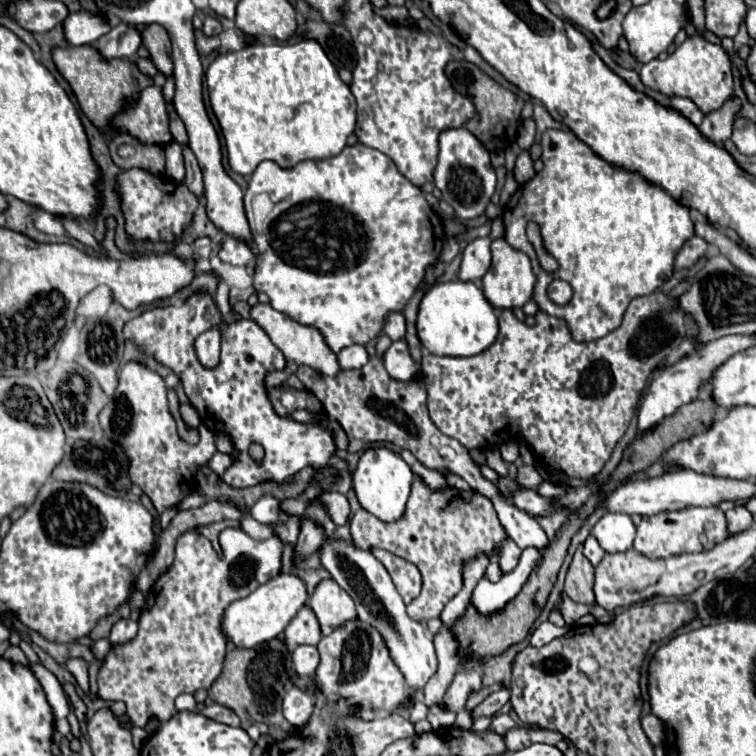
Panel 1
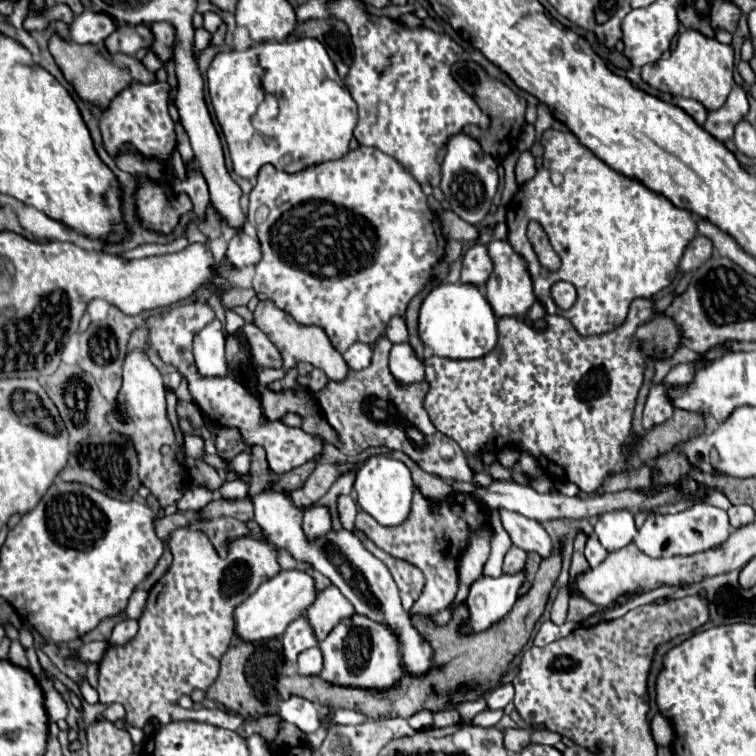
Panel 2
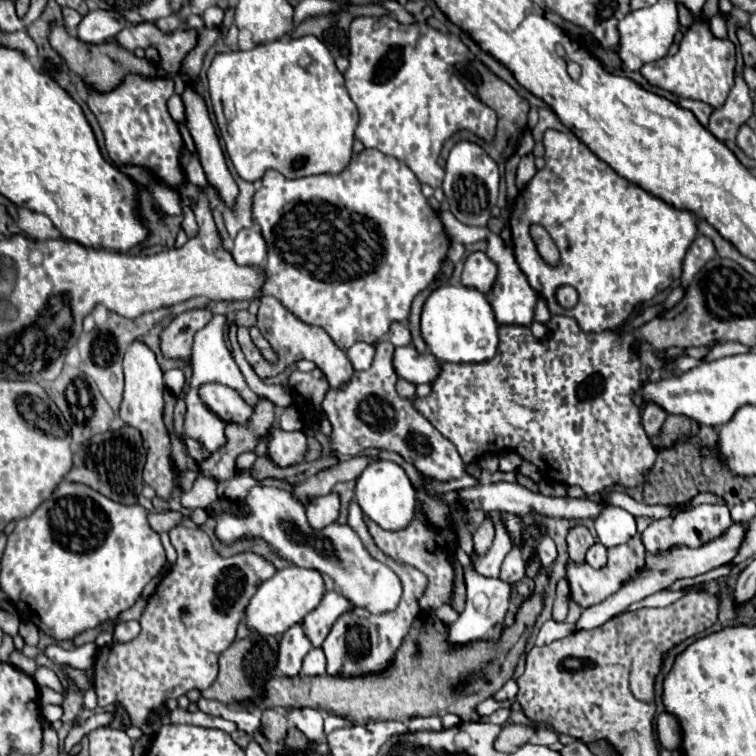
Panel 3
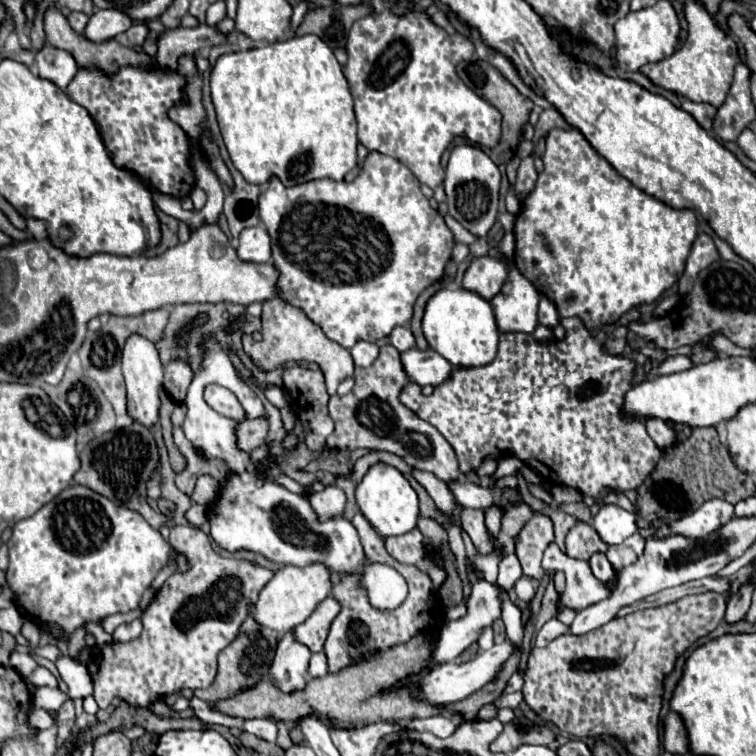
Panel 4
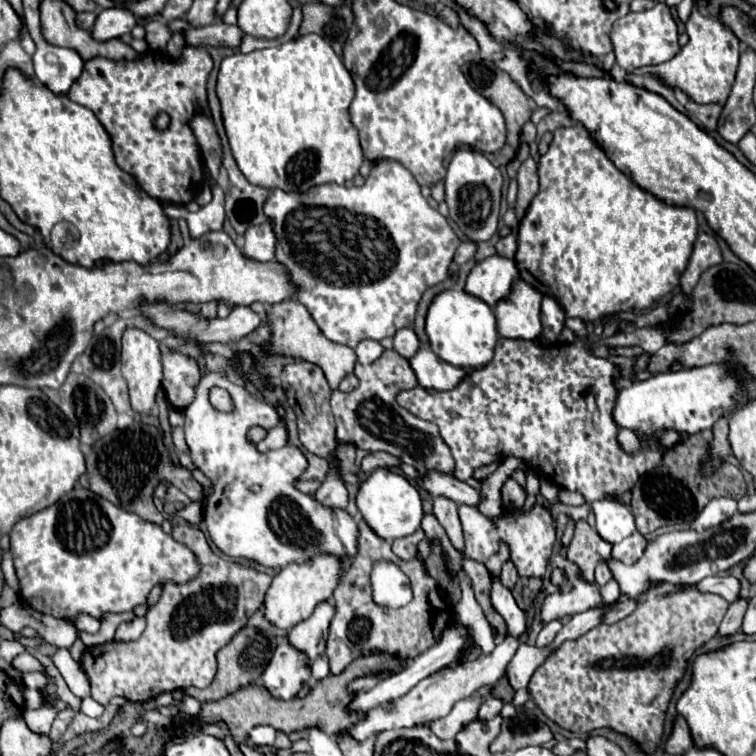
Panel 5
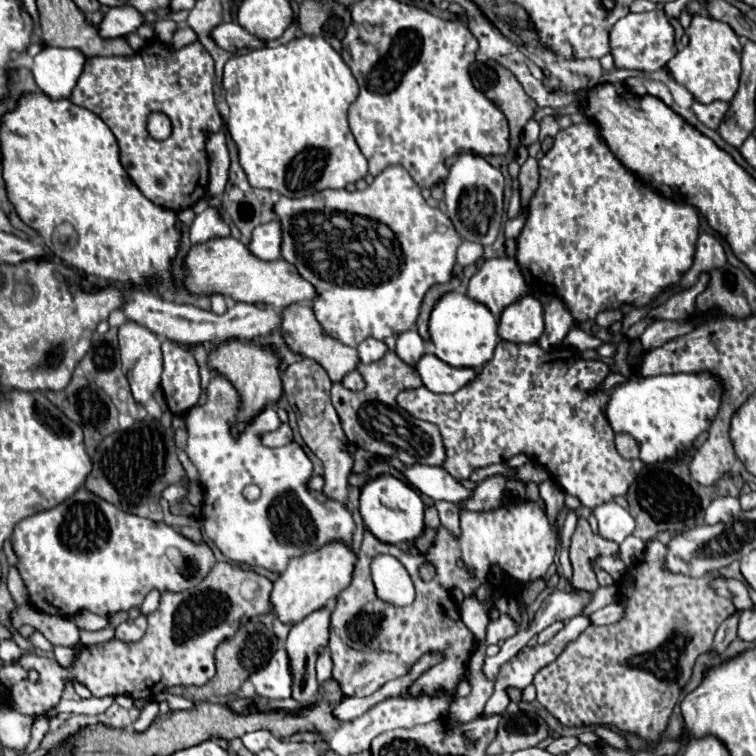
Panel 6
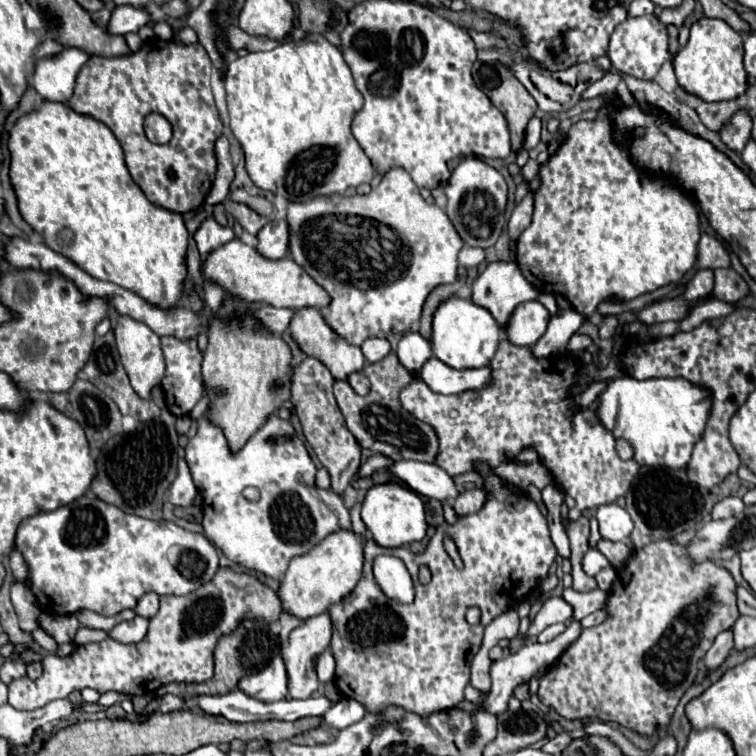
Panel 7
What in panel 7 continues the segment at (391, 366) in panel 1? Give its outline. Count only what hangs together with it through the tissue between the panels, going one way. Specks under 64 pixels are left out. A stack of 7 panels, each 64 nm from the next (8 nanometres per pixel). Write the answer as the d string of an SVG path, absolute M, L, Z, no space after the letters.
M432 358L420 370L420 378L438 394L460 394L492 384L492 368L484 366L478 370L454 370L444 362Z

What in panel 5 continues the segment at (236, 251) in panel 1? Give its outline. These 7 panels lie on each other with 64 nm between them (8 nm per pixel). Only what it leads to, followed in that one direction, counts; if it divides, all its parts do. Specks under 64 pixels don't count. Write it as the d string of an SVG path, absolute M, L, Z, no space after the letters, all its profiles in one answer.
M264 222L260 226L248 228L244 234L246 244L242 246L244 254L258 262L270 262L276 258L276 236L272 232L272 224Z

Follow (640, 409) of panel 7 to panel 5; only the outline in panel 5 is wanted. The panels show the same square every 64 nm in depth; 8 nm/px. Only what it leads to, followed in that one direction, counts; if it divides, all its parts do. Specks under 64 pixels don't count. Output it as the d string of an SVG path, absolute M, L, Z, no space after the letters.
M722 364L654 374L648 380L634 382L618 392L614 404L614 422L618 424L618 428L632 430L638 438L652 436L652 440L658 444L656 432L674 430L680 436L692 436L696 432L712 428L722 414L730 414L732 410L742 406L744 396L746 392L738 376L728 372Z

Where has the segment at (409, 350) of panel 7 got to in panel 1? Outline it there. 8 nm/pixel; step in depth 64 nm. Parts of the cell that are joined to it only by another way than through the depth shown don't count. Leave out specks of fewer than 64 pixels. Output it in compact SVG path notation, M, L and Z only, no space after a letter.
M398 312L388 314L388 318L386 318L386 326L384 326L384 334L390 336L390 340L404 340L404 332L406 332L404 316L398 314Z

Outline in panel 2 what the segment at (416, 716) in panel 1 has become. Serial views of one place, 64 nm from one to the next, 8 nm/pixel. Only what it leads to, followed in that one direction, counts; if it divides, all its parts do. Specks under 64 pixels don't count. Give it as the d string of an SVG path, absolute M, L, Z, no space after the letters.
M422 710L422 712L414 714L414 716L410 716L408 718L408 724L414 730L424 730L424 728L432 728L434 726L434 718L432 718L432 714L428 710Z

